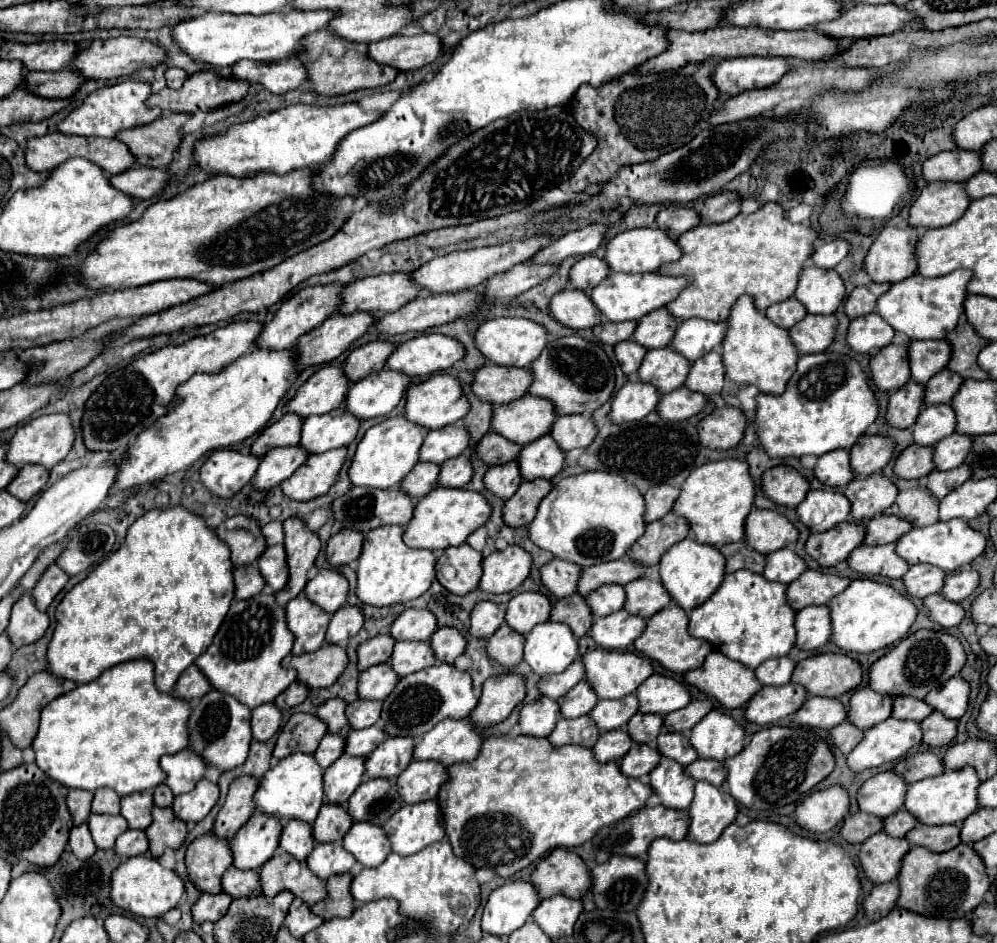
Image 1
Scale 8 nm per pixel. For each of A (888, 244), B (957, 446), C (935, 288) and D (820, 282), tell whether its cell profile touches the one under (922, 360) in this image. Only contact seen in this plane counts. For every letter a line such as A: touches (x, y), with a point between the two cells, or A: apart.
A: apart
B: apart
C: touches (927, 339)
D: apart

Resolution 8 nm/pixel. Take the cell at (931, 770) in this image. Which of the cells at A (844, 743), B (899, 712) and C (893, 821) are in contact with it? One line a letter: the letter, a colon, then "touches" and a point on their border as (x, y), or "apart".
A: apart
B: apart
C: apart

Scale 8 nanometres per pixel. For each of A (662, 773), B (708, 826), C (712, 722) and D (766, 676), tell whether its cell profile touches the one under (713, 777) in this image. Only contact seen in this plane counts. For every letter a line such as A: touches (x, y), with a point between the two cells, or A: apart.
A: touches (689, 775)
B: touches (711, 784)
C: touches (711, 758)
D: apart

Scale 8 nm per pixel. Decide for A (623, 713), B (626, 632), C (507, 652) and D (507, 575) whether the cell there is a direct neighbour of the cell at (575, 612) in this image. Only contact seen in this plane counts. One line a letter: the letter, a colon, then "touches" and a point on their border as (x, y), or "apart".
A: apart
B: touches (591, 626)
C: apart
D: apart

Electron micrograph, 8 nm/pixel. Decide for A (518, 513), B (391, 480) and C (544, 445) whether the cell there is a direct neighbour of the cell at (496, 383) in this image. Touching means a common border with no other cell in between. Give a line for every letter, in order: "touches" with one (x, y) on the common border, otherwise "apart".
A: apart
B: apart
C: apart

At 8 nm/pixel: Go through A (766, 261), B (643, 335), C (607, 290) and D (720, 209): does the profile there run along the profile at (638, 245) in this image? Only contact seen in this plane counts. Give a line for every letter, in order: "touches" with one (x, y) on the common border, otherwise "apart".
A: touches (674, 260)
B: apart
C: touches (634, 272)
D: apart

